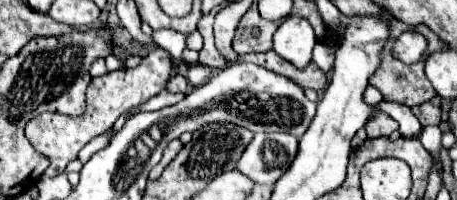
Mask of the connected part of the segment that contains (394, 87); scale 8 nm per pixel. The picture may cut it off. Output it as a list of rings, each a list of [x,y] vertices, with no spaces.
[[[394,16],[388,18],[386,24],[390,26],[390,34],[382,50],[382,54],[380,54],[380,66],[378,66],[378,70],[370,76],[370,84],[376,86],[376,88],[382,92],[384,100],[388,100],[388,102],[398,102],[398,104],[404,104],[404,106],[410,106],[410,108],[432,100],[432,98],[436,96],[436,92],[434,92],[432,84],[428,82],[428,78],[426,78],[426,74],[424,74],[424,58],[426,58],[426,56],[422,56],[422,60],[416,62],[416,64],[404,64],[404,62],[396,60],[396,58],[390,54],[390,44],[392,44],[392,40],[394,40],[400,32],[408,30],[408,26],[406,26],[404,22],[400,22],[398,18],[394,18]]]

